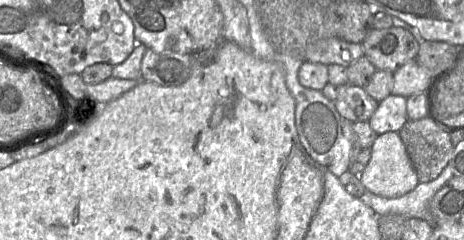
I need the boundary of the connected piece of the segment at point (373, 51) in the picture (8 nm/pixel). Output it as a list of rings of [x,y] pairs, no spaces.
[[[400,27],[372,29],[361,43],[364,56],[376,67],[394,73],[409,61],[416,60],[420,44]]]

